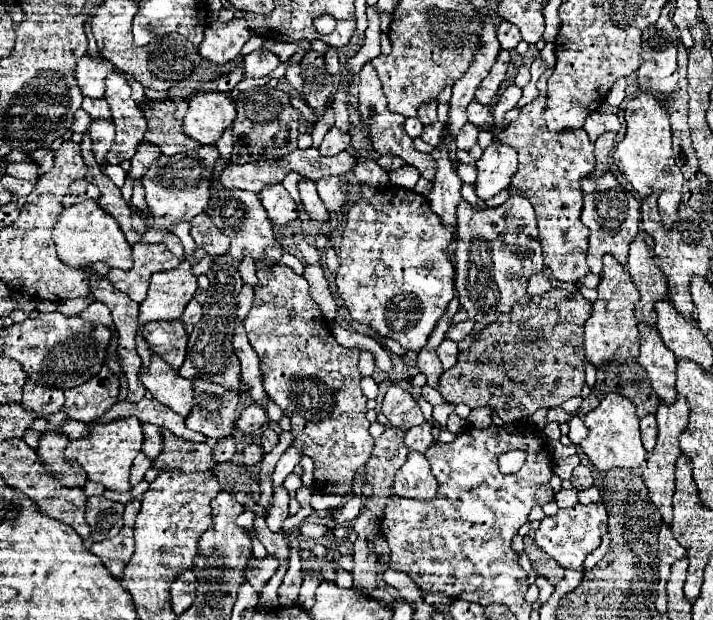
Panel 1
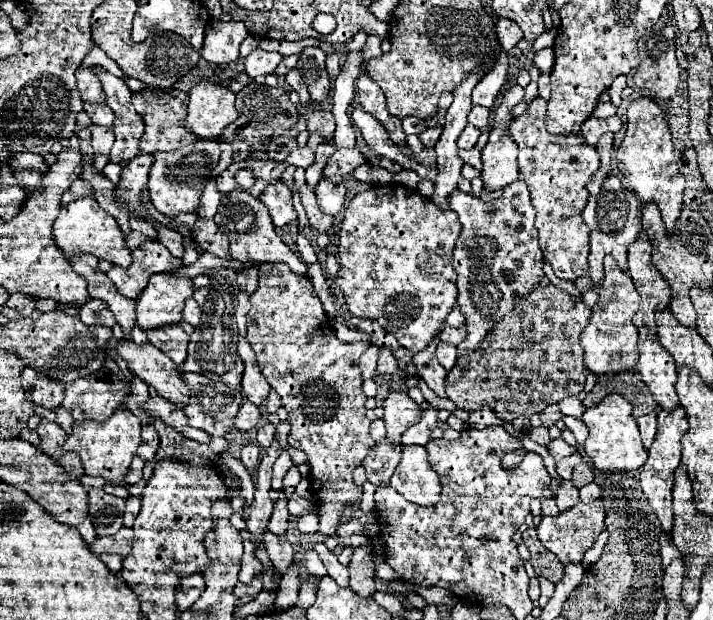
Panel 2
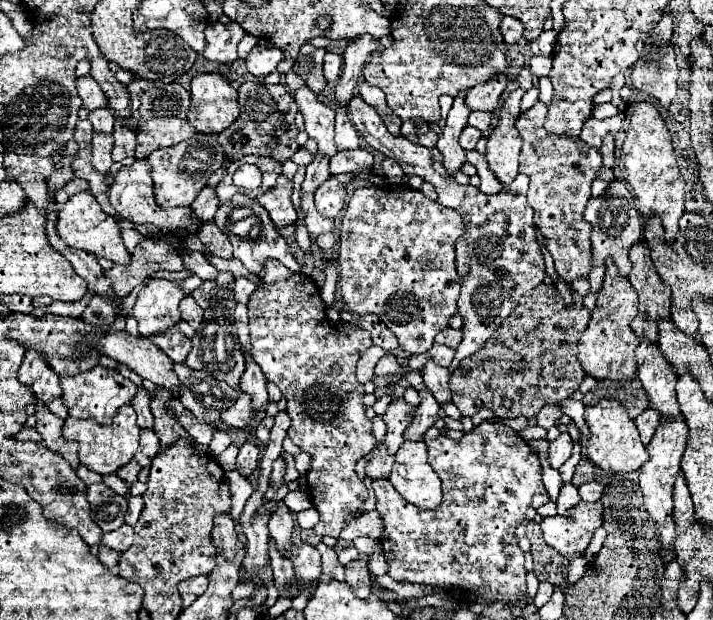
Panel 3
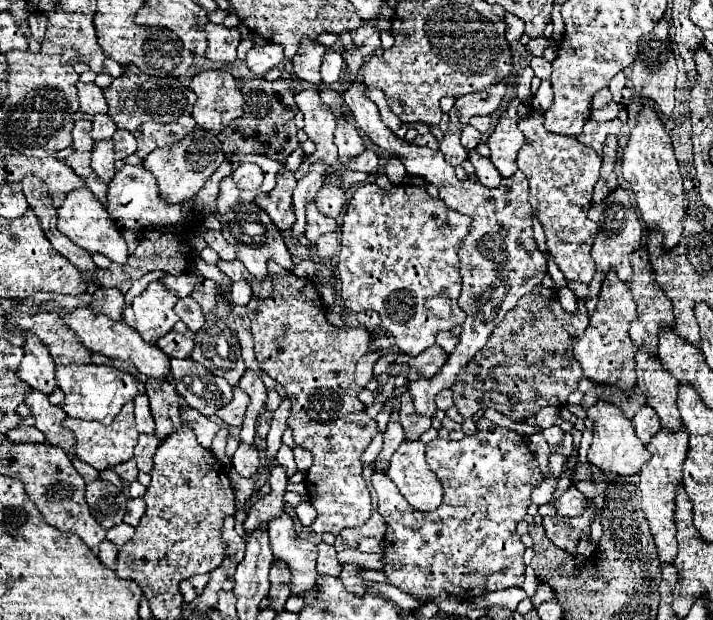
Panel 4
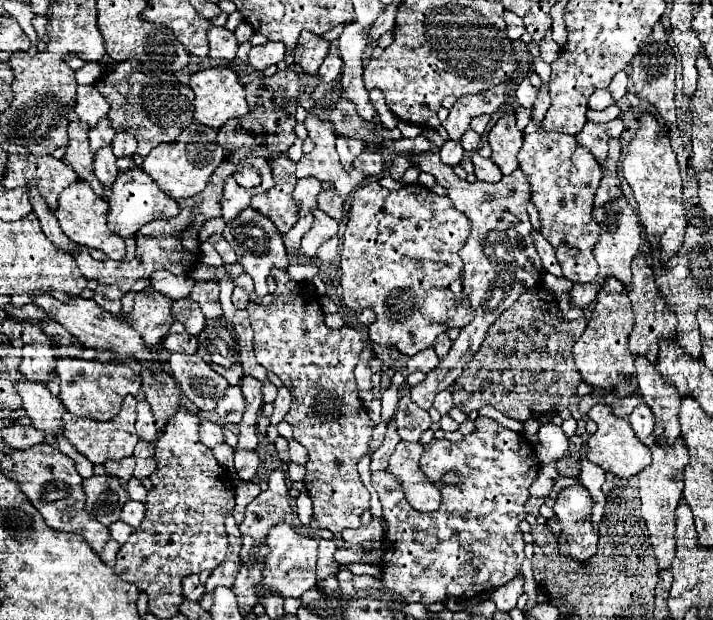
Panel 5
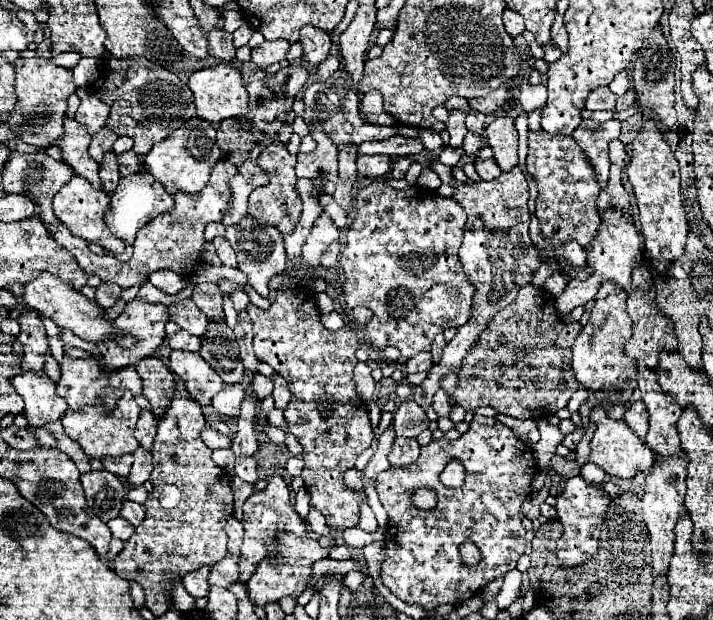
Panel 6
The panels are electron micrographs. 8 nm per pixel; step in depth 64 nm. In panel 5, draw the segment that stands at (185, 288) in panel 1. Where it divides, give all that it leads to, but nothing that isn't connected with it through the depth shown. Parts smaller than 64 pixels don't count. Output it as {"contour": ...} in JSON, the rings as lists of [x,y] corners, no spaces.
{"contour":[[[154,288],[150,292],[138,292],[134,296],[134,310],[126,318],[126,322],[136,332],[140,332],[142,340],[146,340],[146,346],[158,346],[168,334],[168,328],[174,322],[170,312],[172,302],[172,298],[164,296]]]}

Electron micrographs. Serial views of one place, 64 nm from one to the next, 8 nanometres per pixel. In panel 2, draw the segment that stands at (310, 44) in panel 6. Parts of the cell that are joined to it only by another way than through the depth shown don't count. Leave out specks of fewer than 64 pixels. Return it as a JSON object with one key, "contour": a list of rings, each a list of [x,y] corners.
{"contour":[[[304,48],[298,60],[298,70],[304,78],[304,82],[308,84],[308,92],[312,102],[324,102],[324,98],[328,96],[332,82],[330,76],[324,68],[324,58],[326,54],[320,48]]]}

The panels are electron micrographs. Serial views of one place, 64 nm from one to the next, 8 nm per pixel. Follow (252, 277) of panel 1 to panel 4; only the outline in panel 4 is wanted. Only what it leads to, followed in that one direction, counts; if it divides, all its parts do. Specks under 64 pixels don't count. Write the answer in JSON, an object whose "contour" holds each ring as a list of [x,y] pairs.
{"contour":[[[240,280],[240,282],[232,284],[232,302],[234,304],[246,306],[250,298],[252,298],[252,288],[250,288],[250,284],[246,280]]]}

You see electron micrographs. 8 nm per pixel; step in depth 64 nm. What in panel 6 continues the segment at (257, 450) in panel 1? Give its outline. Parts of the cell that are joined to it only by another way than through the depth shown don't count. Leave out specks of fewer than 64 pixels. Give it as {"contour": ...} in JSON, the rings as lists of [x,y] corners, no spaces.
{"contour":[[[246,456],[246,458],[238,458],[236,460],[236,474],[246,480],[246,482],[258,482],[258,474],[256,474],[256,460],[254,456]]]}

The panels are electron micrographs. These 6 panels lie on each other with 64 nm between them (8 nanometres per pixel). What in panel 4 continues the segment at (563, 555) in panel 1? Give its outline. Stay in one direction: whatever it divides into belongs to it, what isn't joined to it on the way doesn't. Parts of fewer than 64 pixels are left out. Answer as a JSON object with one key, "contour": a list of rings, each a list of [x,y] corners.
{"contour":[[[588,502],[584,508],[584,514],[576,518],[560,518],[560,516],[546,516],[542,526],[546,530],[546,536],[564,552],[576,556],[576,544],[582,538],[582,534],[590,532],[590,524],[596,518],[596,504]]]}

